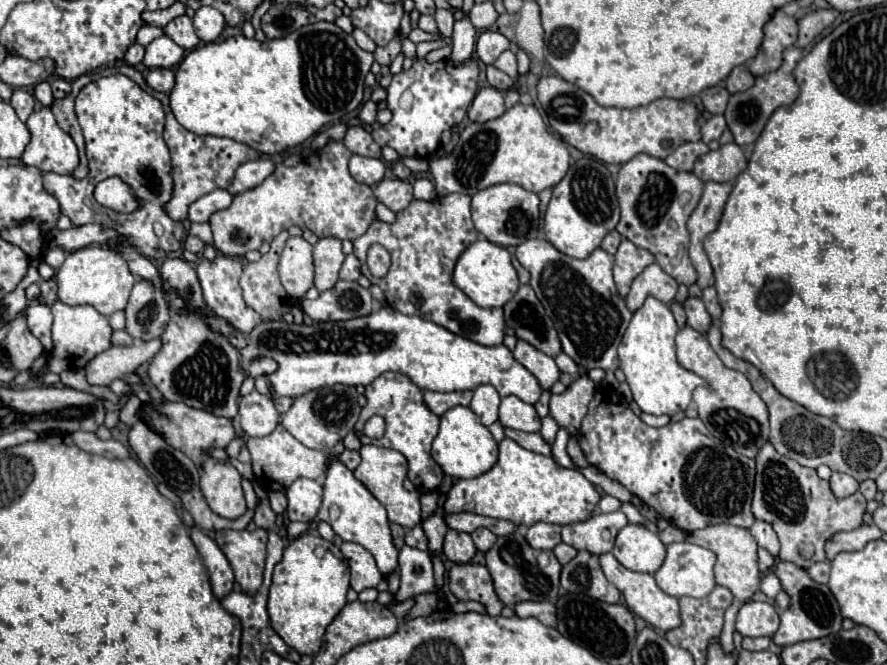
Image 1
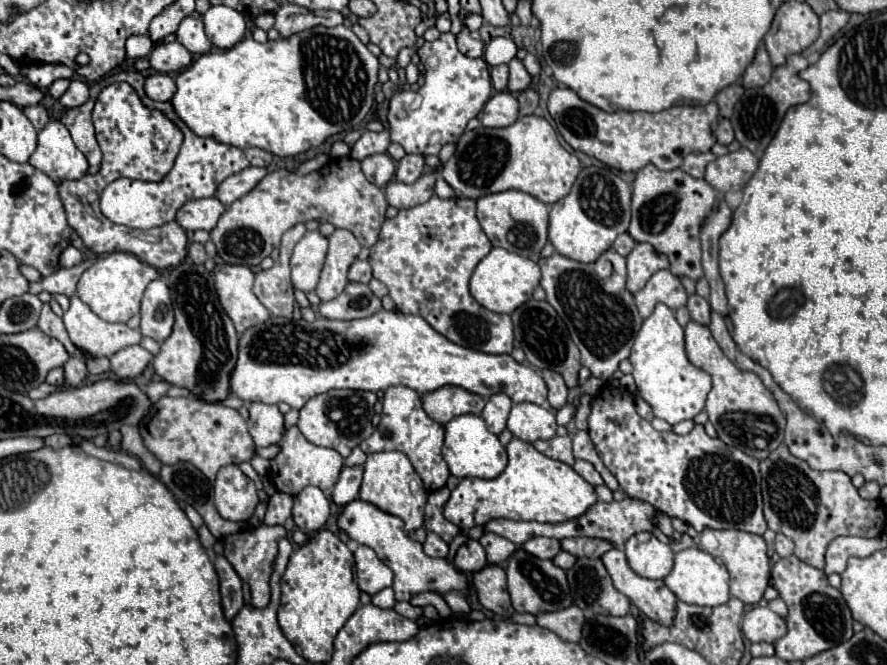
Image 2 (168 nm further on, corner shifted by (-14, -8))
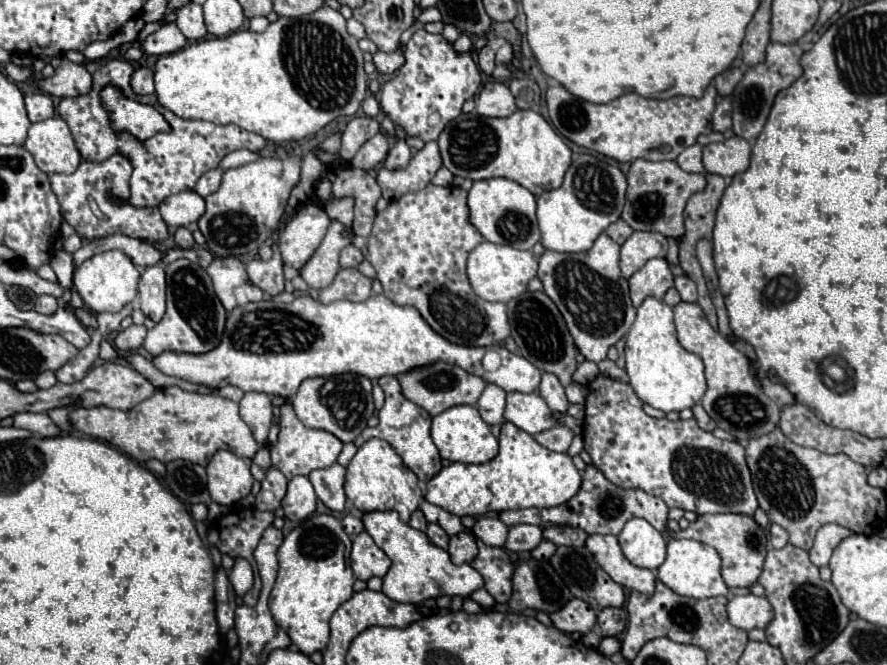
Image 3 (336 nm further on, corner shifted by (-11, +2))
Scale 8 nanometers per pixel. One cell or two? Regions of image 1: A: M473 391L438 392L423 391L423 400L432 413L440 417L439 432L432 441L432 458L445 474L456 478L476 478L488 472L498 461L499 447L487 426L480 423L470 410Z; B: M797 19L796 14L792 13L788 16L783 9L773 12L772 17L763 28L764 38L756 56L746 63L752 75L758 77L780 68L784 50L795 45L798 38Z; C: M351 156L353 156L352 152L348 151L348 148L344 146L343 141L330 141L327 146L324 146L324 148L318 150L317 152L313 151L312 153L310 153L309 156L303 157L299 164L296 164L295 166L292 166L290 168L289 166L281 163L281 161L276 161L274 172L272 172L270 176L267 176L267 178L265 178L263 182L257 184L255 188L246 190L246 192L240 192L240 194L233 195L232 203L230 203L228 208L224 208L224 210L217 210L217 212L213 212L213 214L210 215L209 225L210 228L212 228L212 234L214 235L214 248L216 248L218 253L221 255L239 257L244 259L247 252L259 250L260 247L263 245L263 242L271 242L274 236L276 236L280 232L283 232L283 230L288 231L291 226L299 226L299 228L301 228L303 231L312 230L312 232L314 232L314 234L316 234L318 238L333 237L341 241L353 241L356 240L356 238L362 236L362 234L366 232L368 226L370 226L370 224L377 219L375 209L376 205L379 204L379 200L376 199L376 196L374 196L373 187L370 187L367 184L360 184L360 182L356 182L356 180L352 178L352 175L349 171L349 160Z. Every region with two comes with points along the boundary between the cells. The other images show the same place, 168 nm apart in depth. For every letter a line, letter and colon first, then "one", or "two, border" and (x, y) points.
A: two, border (468, 407), (466, 405), (455, 405), (438, 416)
B: one
C: one

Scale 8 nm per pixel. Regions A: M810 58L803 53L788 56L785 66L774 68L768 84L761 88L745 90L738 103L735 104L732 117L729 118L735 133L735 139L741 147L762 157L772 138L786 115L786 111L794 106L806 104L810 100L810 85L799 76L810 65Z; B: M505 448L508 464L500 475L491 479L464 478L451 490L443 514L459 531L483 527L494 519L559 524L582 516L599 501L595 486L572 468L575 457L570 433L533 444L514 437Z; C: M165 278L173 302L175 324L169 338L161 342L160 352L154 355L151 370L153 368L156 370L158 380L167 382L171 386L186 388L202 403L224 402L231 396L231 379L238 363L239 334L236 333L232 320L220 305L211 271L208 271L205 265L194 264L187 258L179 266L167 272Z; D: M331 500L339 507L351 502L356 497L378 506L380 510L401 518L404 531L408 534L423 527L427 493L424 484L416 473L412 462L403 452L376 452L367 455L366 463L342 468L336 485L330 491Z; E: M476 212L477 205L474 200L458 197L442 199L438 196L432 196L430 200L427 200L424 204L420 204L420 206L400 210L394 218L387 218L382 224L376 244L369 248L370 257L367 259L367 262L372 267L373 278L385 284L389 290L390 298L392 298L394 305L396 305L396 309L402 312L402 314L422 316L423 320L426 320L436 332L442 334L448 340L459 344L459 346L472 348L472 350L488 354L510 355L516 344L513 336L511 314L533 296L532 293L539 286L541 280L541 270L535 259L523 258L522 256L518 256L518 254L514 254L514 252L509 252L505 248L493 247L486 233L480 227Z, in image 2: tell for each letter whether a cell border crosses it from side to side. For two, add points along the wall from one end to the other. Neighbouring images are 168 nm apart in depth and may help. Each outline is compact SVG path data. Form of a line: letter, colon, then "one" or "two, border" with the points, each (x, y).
A: one
B: two, border (533, 444), (545, 455), (571, 466)
C: one
D: two, border (363, 465), (361, 481), (358, 496)
E: two, border (492, 246), (475, 266), (469, 277), (468, 288), (471, 295), (487, 309), (510, 315)

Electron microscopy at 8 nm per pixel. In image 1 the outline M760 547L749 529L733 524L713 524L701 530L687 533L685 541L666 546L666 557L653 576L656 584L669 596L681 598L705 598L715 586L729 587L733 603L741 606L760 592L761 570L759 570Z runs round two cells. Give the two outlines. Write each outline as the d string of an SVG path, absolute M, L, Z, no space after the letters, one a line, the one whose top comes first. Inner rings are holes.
M713 524L701 530L687 533L685 541L708 548L716 554L714 574L716 585L729 587L733 594L733 603L741 606L750 598L756 598L756 592L760 592L761 570L759 570L760 547L749 529L739 528L733 524Z
M688 541L674 542L666 546L664 562L653 576L659 588L676 599L682 596L705 598L717 586L714 574L716 559L716 554L708 548L691 544Z

